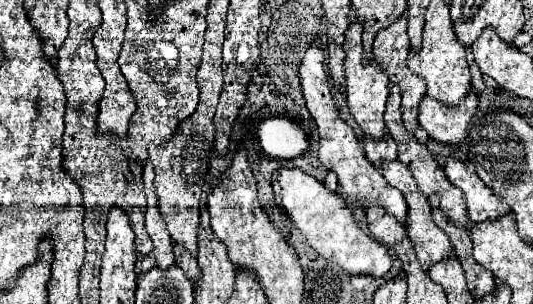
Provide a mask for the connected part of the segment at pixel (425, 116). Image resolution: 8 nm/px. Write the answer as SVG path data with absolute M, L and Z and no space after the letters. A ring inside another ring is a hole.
M473 89L459 105L445 105L425 95L419 103L419 123L435 141L457 147L463 143L463 133L477 113L477 103L479 99Z

